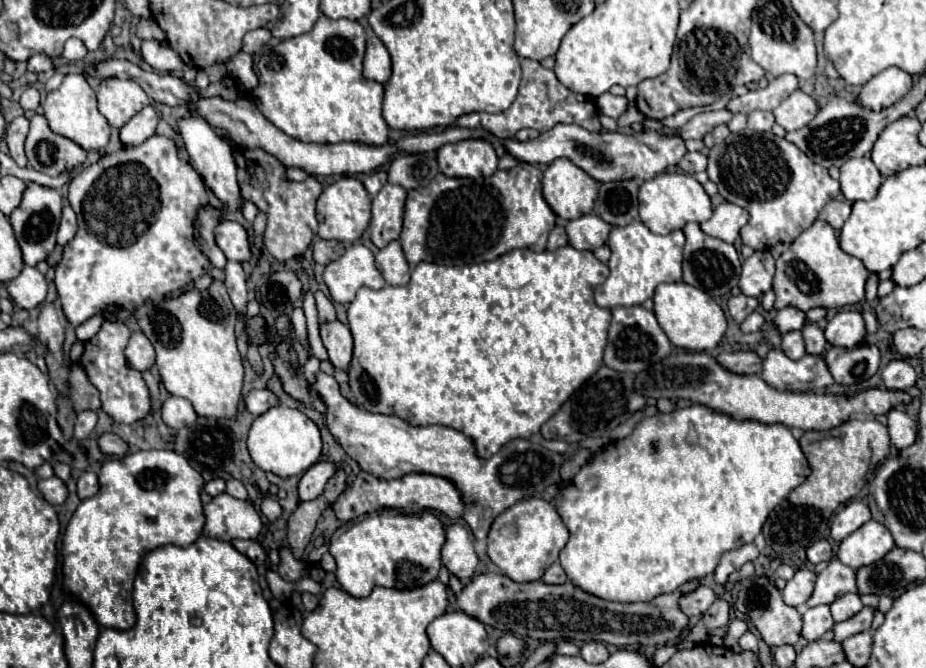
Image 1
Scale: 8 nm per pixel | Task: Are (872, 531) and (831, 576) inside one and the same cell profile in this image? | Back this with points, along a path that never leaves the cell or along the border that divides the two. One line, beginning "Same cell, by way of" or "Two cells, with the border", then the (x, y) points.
Two cells, with the border (835, 556), (843, 564), (845, 564), (845, 566), (849, 566), (849, 568), (852, 568), (854, 571), (856, 571)

